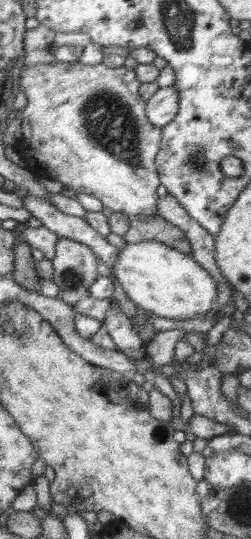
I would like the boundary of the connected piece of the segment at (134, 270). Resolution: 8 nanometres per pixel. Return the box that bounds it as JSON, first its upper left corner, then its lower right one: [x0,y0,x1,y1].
[113,241,218,321]

